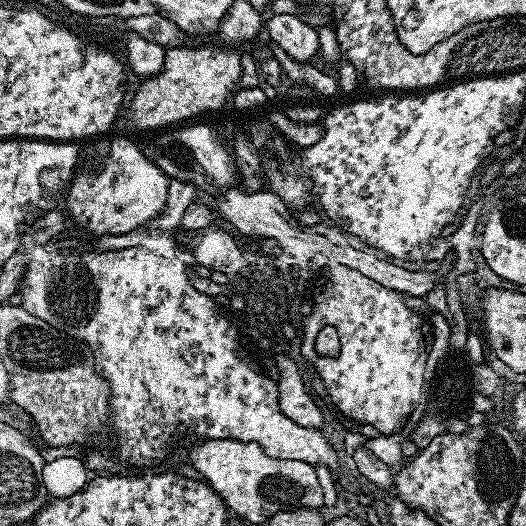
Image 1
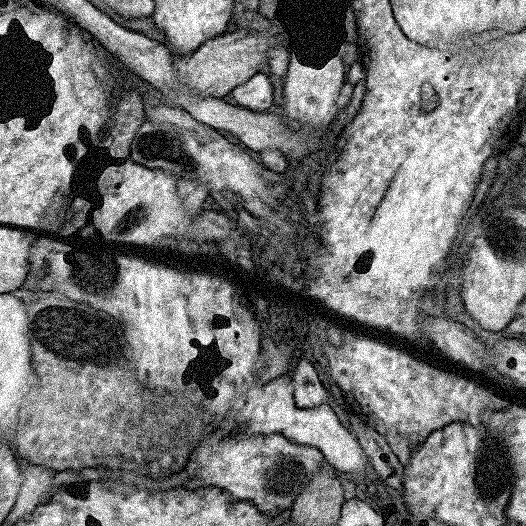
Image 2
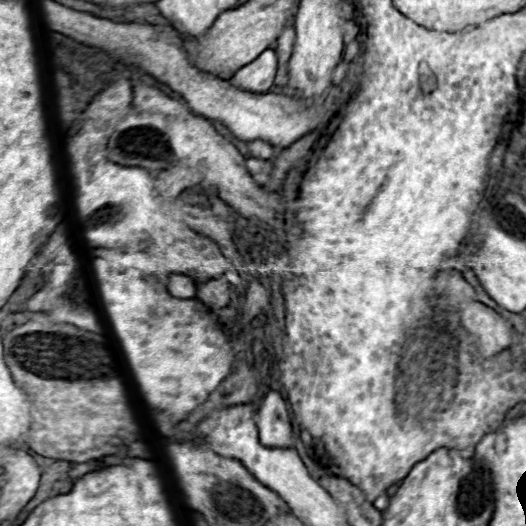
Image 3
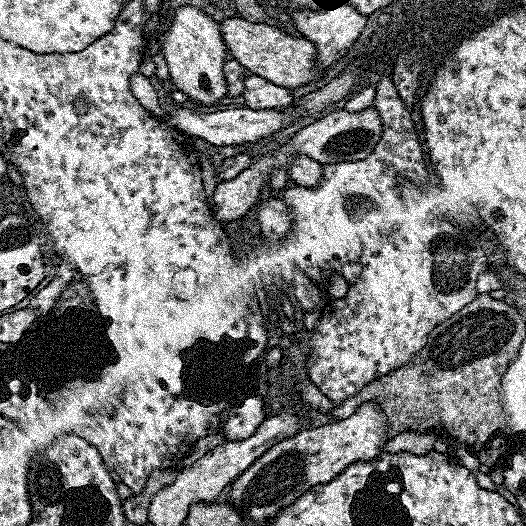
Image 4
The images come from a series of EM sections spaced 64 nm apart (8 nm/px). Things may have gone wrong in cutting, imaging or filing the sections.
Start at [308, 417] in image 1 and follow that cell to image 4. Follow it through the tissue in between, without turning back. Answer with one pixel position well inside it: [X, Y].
[246, 416]

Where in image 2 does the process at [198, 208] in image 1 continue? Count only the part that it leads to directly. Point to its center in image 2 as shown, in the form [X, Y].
[213, 226]

